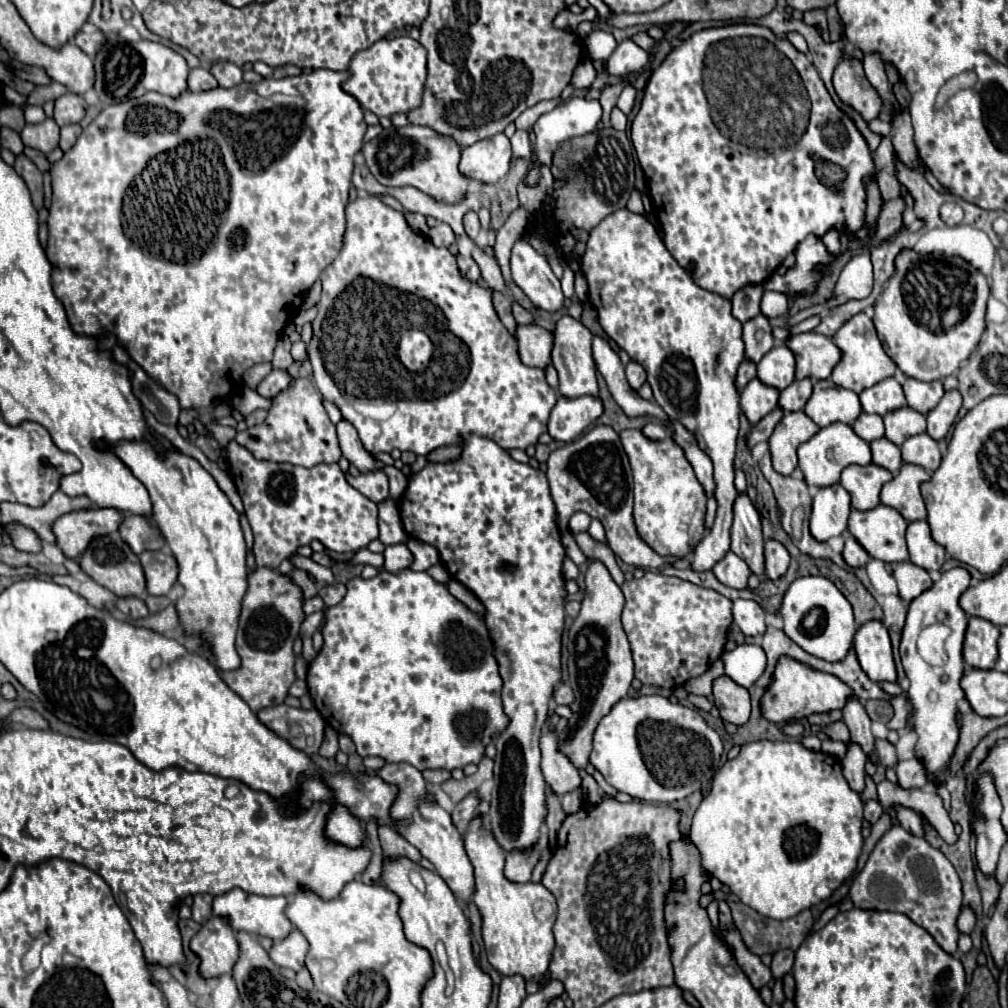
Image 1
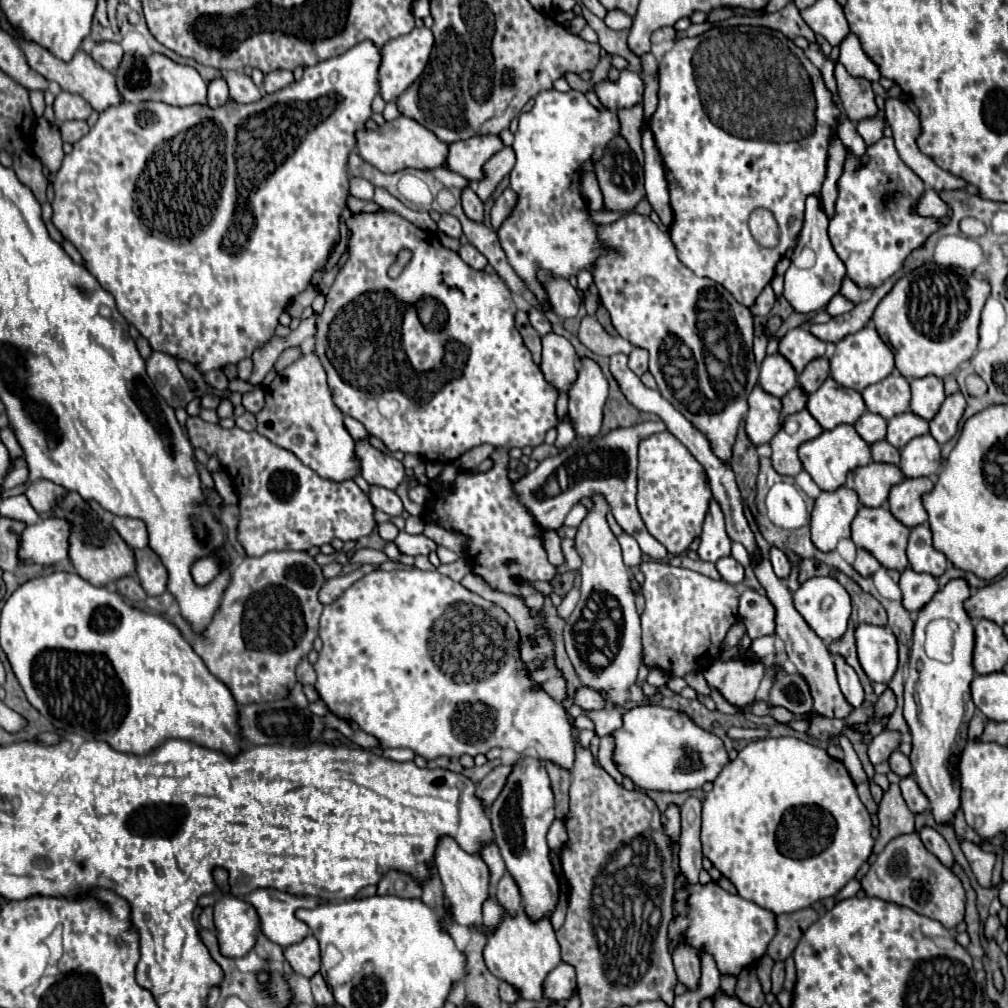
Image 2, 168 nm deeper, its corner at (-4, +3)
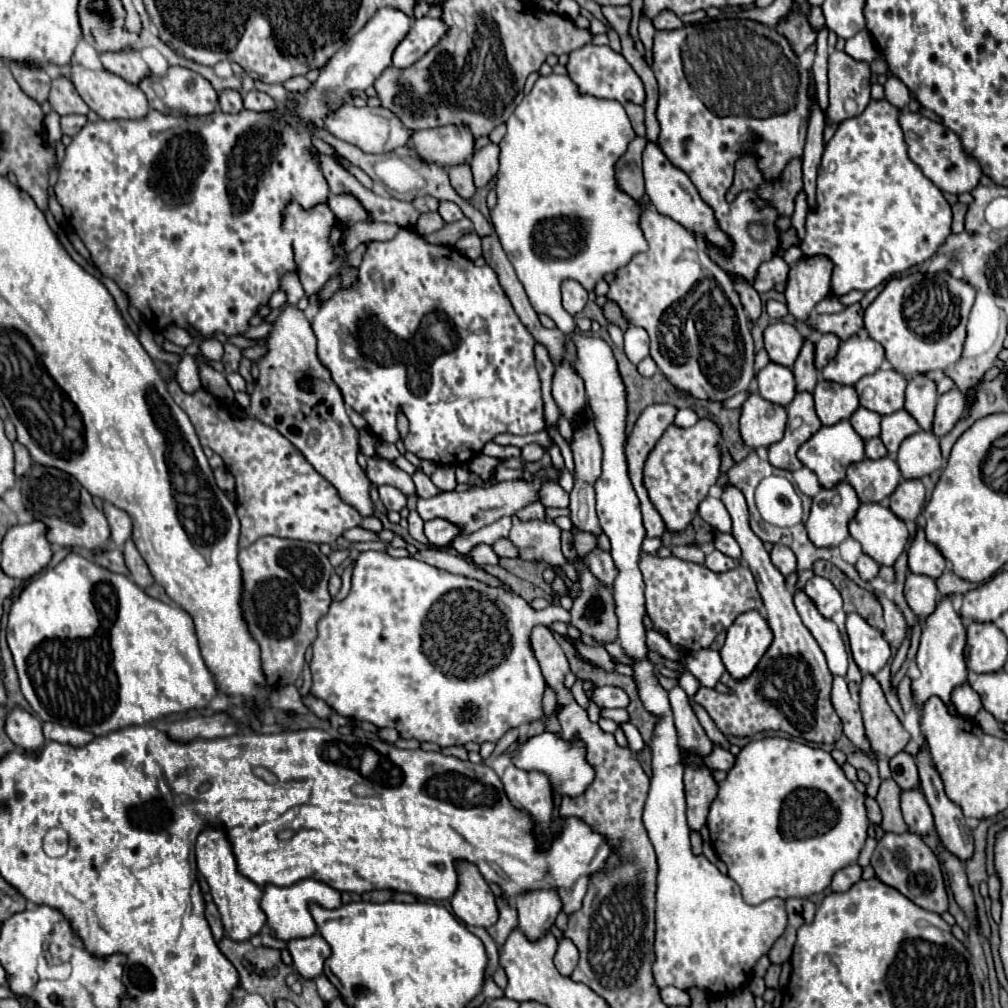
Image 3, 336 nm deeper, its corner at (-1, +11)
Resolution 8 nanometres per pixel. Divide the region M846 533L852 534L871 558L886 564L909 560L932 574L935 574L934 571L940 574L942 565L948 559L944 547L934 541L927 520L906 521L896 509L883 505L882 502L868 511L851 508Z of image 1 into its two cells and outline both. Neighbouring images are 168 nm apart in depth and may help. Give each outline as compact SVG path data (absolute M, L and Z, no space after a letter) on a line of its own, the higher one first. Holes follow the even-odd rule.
M881 502L877 507L868 511L858 511L858 509L851 508L846 533L852 534L852 537L864 547L871 558L879 559L886 564L893 565L901 561L909 560L905 540L908 522L896 509L892 509L888 505L883 505Z
M927 520L908 522L905 540L911 563L932 574L935 574L934 571L940 574L948 556L944 547L934 541Z

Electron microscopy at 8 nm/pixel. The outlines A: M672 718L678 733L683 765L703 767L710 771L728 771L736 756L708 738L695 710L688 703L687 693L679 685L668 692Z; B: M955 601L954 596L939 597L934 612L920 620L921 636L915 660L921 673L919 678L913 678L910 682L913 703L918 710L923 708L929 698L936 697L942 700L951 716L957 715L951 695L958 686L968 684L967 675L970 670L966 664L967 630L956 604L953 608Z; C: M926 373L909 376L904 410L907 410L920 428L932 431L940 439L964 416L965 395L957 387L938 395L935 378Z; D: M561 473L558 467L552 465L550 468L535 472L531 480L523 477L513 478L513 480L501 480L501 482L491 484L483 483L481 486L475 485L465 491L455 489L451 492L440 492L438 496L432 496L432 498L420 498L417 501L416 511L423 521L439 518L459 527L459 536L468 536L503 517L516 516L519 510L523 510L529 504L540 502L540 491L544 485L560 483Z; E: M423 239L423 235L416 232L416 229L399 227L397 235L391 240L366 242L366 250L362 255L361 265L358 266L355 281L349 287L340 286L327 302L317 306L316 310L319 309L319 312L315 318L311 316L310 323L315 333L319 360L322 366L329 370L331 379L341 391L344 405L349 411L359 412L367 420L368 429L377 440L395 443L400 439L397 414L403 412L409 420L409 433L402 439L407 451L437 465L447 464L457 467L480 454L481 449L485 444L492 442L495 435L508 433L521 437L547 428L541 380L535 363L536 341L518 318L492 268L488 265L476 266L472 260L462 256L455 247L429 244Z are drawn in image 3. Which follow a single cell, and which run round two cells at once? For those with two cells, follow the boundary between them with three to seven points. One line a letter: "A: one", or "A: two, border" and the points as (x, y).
A: two, border (714, 743), (707, 753), (693, 750), (684, 750), (682, 752)
B: one
C: two, border (938, 395), (931, 423), (932, 430)
D: one
E: one

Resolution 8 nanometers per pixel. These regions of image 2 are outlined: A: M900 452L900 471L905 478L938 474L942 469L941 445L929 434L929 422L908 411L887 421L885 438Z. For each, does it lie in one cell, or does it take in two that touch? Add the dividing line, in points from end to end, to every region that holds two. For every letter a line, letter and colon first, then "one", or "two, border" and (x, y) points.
A: two, border (928, 433), (914, 437), (898, 450)

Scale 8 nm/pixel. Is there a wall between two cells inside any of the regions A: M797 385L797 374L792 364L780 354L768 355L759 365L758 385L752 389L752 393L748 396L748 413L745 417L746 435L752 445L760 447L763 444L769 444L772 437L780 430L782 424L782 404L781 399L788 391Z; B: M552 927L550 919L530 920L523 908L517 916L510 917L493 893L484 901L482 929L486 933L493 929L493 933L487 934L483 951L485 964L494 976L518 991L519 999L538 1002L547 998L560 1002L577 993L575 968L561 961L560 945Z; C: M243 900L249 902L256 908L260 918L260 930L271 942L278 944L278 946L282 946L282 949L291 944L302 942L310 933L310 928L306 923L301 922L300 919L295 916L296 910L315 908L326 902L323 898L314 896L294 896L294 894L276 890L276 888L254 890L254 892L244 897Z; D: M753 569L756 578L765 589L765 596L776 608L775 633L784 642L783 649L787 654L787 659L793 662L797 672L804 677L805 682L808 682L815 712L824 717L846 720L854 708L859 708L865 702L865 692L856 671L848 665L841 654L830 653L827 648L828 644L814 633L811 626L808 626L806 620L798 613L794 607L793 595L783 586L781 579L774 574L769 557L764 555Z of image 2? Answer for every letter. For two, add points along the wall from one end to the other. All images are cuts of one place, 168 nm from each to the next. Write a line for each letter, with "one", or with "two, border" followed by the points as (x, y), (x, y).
A: two, border (757, 386), (759, 385), (766, 392), (780, 399)
B: two, border (560, 960), (544, 980), (543, 995), (545, 997)
C: one
D: two, border (831, 653), (836, 681), (845, 699), (854, 707)

